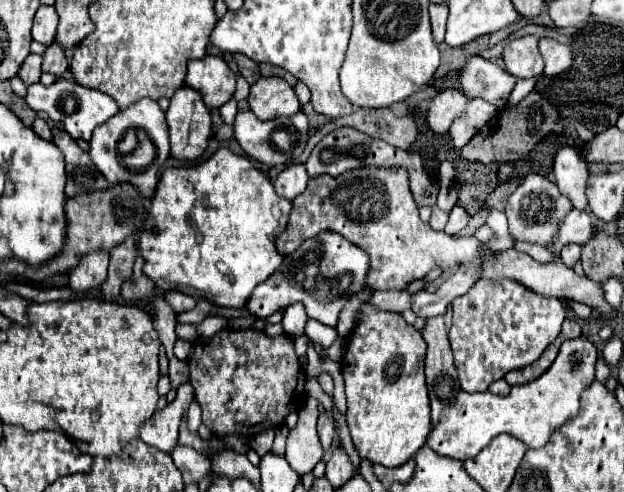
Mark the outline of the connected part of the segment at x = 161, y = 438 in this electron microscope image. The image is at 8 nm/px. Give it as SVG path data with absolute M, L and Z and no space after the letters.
M183 383L179 387L179 397L165 409L155 411L153 417L143 423L141 439L147 445L153 445L171 455L173 449L179 445L179 425L191 401L193 401L193 389L189 383Z

